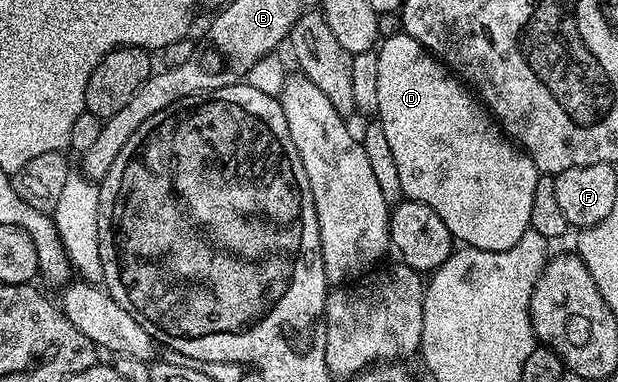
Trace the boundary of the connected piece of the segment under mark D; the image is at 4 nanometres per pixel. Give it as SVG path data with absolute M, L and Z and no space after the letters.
M406 32L395 34L395 38L384 38L380 41L376 53L379 58L379 106L376 115L379 117L383 134L387 134L387 142L391 145L391 155L399 169L399 186L402 193L410 200L431 206L431 210L435 210L435 214L443 218L443 226L451 230L454 241L479 250L511 250L511 246L515 246L515 242L519 242L519 238L523 238L523 234L530 231L531 202L535 199L535 186L539 175L535 162L502 132L500 124L486 111L482 101L433 53L415 42L415 38L411 38Z

